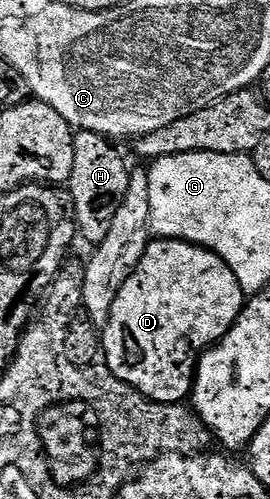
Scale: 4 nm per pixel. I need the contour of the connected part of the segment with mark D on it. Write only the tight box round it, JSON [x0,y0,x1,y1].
[101,239,247,404]

